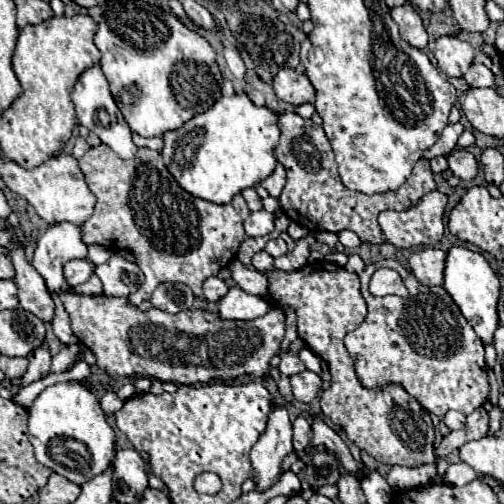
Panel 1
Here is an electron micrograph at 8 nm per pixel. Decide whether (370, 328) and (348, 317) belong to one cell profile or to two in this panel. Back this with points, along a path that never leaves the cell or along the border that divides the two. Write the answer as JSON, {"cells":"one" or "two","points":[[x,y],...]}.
{"cells":"two","points":[[359,275],[361,293],[367,304],[366,319],[356,330],[350,332],[345,337],[344,342],[350,356],[354,359],[356,374],[361,382]]}

